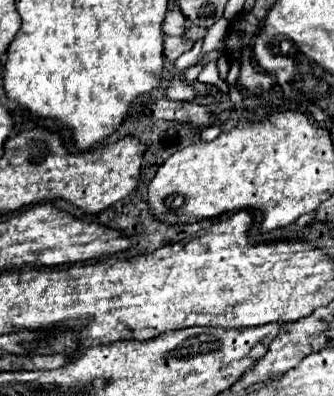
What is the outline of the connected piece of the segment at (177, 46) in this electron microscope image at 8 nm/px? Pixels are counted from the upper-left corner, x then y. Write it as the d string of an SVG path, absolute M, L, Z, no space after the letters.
M179 36L179 38L165 38L165 50L163 50L163 54L165 54L165 58L167 60L171 60L171 62L175 62L183 52L187 52L187 50L191 50L193 48L193 42L191 40L187 40L187 38L183 38L183 36Z

